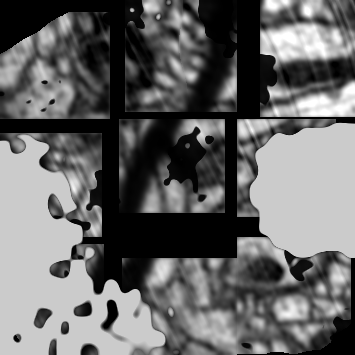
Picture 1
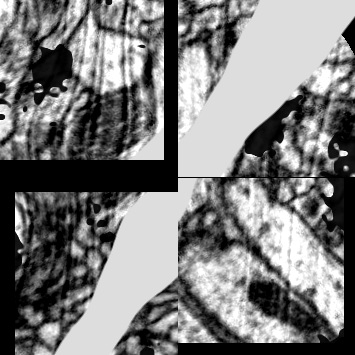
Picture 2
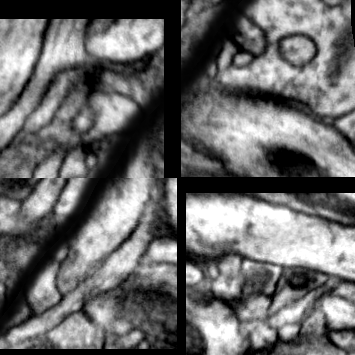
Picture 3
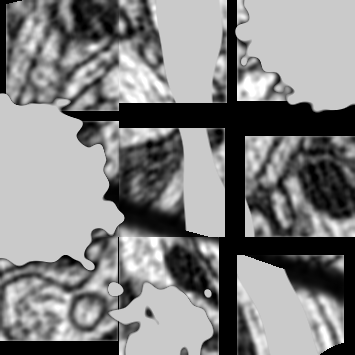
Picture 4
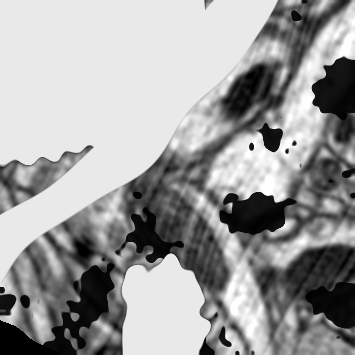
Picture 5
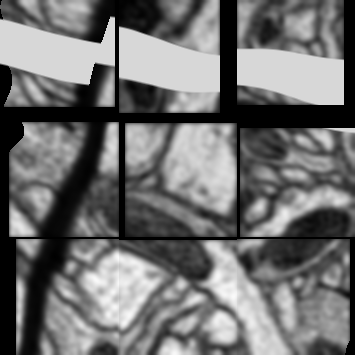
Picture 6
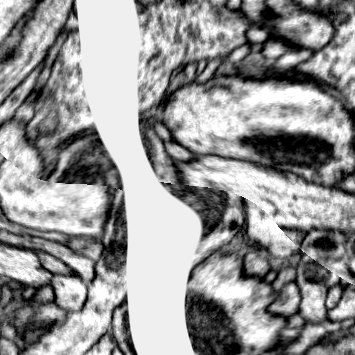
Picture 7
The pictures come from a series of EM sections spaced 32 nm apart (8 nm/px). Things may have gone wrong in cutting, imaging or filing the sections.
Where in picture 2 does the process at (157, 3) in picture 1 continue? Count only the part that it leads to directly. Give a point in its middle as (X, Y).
(51, 331)

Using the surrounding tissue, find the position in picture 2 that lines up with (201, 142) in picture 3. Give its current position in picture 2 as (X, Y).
(209, 237)

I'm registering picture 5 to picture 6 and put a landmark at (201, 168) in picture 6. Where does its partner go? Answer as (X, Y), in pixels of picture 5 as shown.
(249, 182)

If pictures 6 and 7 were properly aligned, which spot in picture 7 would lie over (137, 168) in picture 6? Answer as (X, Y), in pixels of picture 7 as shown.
(191, 138)

